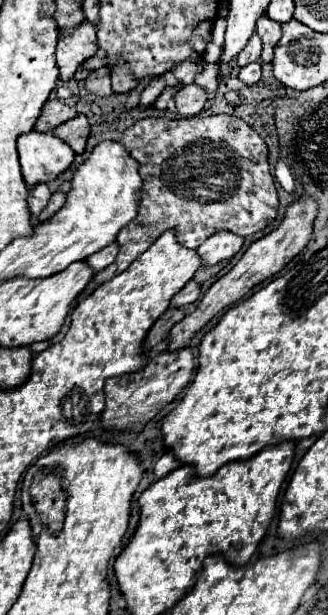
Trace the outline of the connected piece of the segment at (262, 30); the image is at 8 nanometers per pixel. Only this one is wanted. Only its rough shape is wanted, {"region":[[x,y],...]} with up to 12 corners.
{"region":[[261,16],[257,34],[263,40],[263,62],[273,60],[281,38],[281,24]]}

